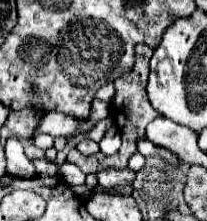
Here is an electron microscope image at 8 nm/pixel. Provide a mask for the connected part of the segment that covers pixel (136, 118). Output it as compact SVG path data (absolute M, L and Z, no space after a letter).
M136 44L136 46L134 46L134 54L136 54L136 62L134 62L132 70L114 80L116 96L114 96L114 100L112 100L112 110L114 110L116 124L118 124L118 128L120 128L120 132L122 132L122 146L120 146L120 150L118 150L114 156L106 156L106 154L102 154L102 152L94 154L94 156L82 156L78 150L70 150L70 152L68 152L68 162L76 164L84 174L100 172L100 170L106 170L106 168L116 168L116 170L126 168L126 166L128 166L128 158L136 152L136 140L138 140L138 138L144 138L146 124L148 124L150 120L154 120L154 118L160 116L160 114L152 108L152 104L148 104L148 96L146 96L148 62L150 62L150 58L152 58L152 48L148 48L146 44Z

